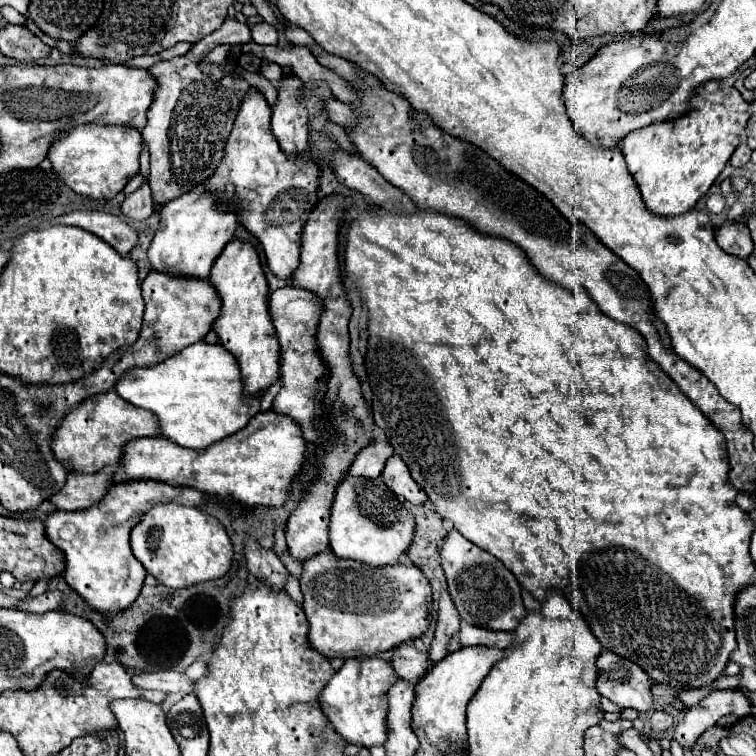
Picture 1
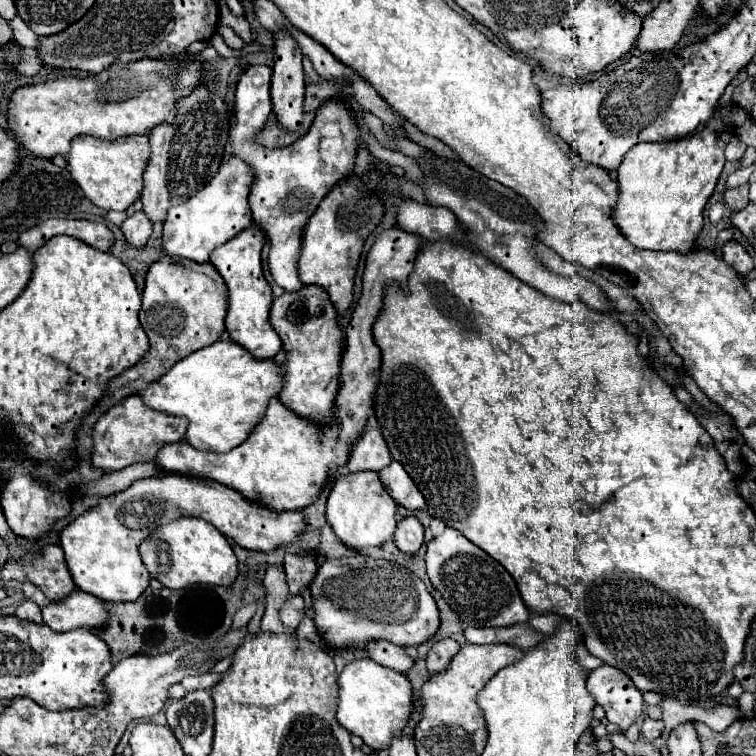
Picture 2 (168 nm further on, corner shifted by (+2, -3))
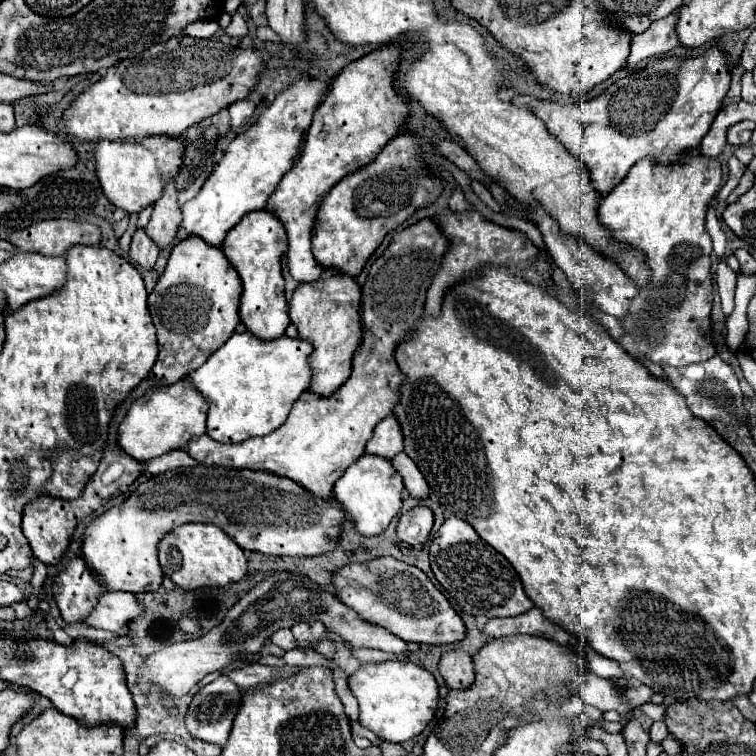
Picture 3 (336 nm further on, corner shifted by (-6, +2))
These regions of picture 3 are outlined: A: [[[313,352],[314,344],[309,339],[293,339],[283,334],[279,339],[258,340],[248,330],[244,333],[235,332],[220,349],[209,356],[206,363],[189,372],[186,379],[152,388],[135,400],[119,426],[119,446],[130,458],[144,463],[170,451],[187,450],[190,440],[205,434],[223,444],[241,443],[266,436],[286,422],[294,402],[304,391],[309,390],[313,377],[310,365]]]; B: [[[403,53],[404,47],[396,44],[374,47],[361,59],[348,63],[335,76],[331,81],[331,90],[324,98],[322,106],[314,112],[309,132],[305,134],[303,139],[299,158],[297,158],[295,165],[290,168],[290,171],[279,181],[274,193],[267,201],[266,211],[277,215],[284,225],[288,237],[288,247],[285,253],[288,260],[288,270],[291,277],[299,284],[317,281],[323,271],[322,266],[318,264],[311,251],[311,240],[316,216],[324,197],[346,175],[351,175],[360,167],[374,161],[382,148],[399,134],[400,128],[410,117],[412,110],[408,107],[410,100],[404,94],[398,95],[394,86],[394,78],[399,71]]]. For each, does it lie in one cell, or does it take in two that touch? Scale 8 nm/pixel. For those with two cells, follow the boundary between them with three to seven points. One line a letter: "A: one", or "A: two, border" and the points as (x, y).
A: two, border (185, 379), (206, 399), (208, 404), (206, 411), (207, 433)
B: one

